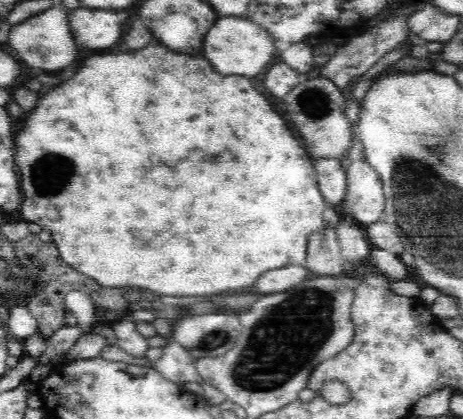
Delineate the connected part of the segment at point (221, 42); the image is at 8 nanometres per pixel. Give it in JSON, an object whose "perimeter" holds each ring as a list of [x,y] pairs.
{"perimeter":[[[220,16],[204,36],[204,54],[220,74],[260,74],[274,60],[274,40],[263,26],[242,16]]]}

